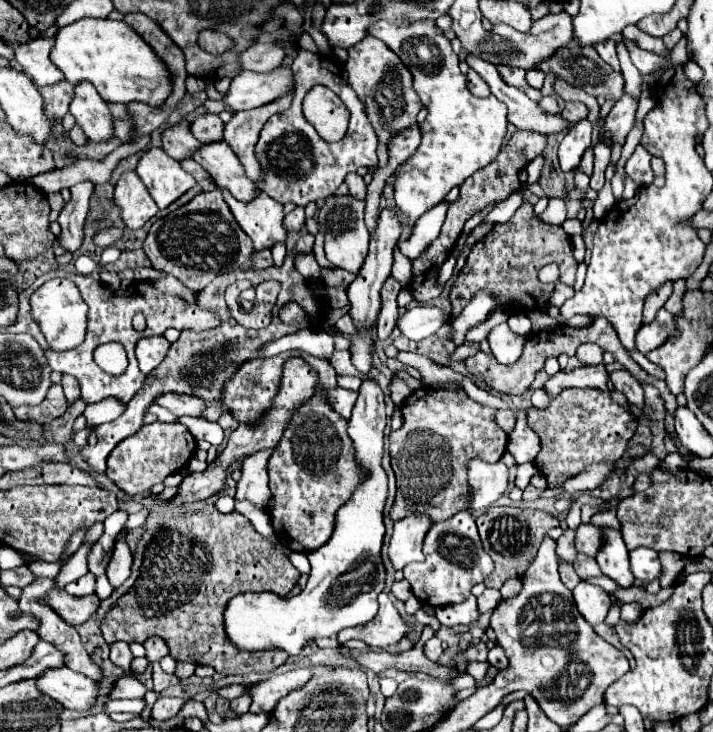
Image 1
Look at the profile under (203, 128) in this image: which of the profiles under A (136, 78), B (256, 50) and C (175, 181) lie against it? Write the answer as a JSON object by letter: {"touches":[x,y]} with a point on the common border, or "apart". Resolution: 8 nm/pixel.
{"A":"apart","B":"apart","C":"apart"}

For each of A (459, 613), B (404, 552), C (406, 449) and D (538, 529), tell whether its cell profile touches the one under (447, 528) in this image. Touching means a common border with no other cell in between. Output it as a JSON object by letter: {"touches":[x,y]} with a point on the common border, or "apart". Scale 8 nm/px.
{"A":{"touches":[453,603]},"B":{"touches":[422,550]},"C":{"touches":[450,516]},"D":{"touches":[484,549]}}

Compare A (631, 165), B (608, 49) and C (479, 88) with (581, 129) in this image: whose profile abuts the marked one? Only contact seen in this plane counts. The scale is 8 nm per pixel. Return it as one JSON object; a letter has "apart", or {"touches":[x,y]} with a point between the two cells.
{"A":"apart","B":"apart","C":"apart"}

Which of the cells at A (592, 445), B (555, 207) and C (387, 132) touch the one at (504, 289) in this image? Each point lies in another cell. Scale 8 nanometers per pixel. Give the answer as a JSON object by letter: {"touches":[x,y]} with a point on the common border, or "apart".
{"A":"apart","B":{"touches":[548,222]},"C":"apart"}

